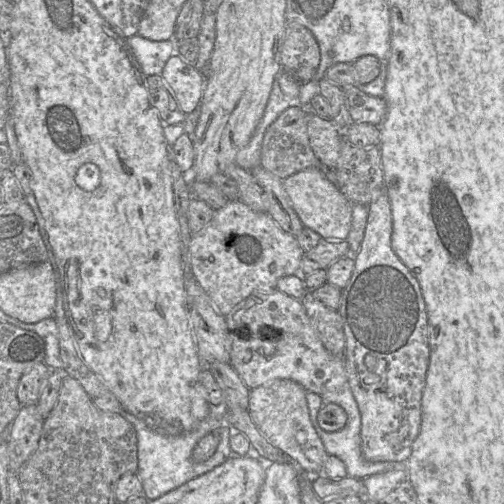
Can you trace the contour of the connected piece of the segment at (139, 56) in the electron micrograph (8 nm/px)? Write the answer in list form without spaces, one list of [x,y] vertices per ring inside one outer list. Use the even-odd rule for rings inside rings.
[[[139,34],[126,39],[145,76],[161,75],[168,59],[178,52],[179,43],[169,39],[154,41]]]

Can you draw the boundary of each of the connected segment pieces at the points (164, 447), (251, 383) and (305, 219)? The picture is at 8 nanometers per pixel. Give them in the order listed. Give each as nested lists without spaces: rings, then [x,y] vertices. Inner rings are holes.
[[[224,402],[219,405],[210,405],[209,414],[204,420],[202,420],[193,430],[178,436],[160,434],[150,429],[142,419],[127,412],[127,417],[137,433],[137,476],[142,483],[143,495],[146,499],[149,501],[158,499],[188,481],[213,470],[232,456],[230,435],[234,431],[225,424],[226,412],[227,406]],[[209,433],[215,433],[218,437],[219,443],[217,449],[208,460],[195,462],[192,459],[193,449],[196,444]]]
[[[273,289],[254,292],[224,316],[230,337],[230,365],[249,389],[276,379],[290,379],[306,391],[319,395],[338,390],[348,384],[344,356],[331,354],[319,339],[301,301]]]
[[[323,168],[301,170],[283,179],[283,186],[304,227],[314,230],[326,240],[347,239],[351,229],[353,204],[340,192],[326,170]]]

